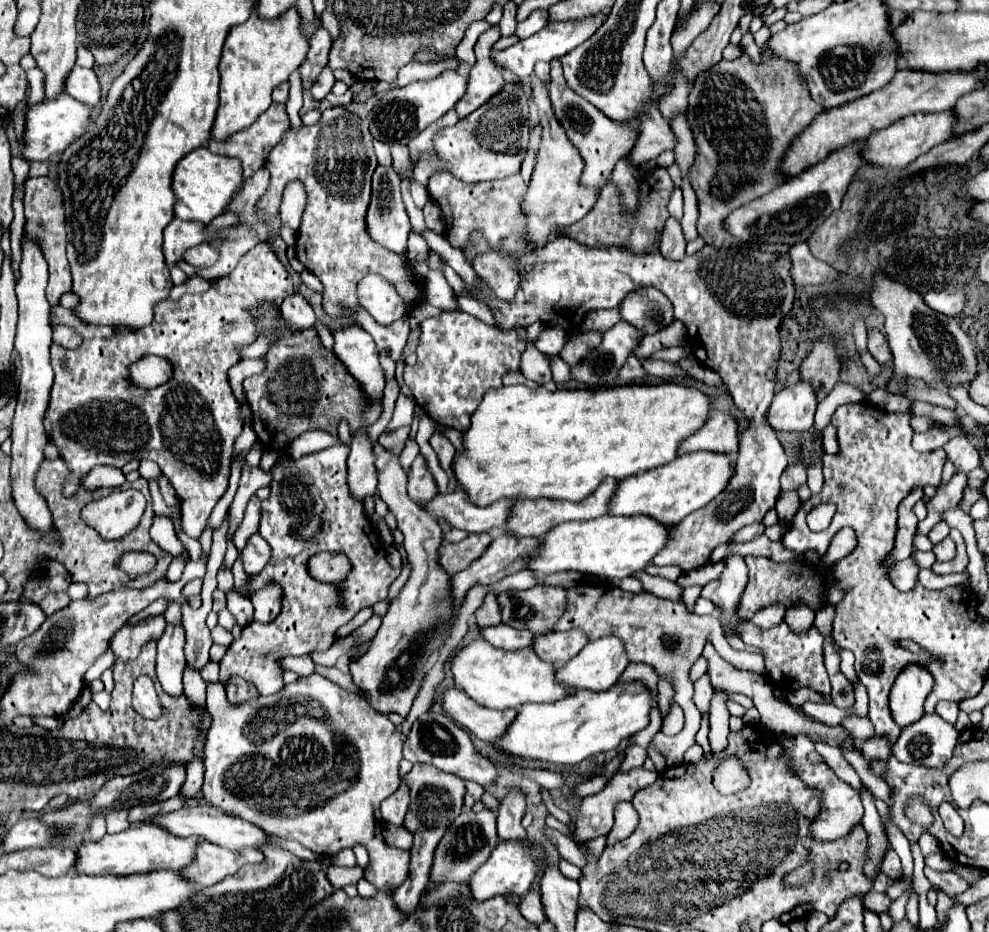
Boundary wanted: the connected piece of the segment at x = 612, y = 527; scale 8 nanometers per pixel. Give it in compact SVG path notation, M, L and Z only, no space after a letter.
M599 516L583 522L563 522L549 530L543 546L529 568L537 578L549 576L559 570L579 570L603 578L625 578L643 570L663 544L669 540L669 528L651 520L651 516Z

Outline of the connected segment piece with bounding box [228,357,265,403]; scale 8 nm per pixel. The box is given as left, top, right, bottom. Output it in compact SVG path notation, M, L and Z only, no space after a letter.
M259 357L255 359L240 360L228 371L229 383L233 394L240 403L246 401L243 391L242 382L246 377L259 374L265 369L264 360Z

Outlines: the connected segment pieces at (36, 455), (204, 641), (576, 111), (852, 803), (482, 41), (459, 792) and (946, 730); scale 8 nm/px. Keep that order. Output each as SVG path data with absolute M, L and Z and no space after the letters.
M23 240L23 260L21 260L21 280L17 282L17 300L19 300L19 322L17 322L17 336L15 336L15 350L21 356L21 384L17 396L17 410L13 418L13 464L11 464L11 486L13 486L13 500L31 528L43 530L53 534L51 512L43 500L43 496L35 490L33 476L39 470L43 460L43 446L47 442L47 434L43 432L43 414L49 408L51 386L53 386L53 370L49 364L49 346L51 346L51 306L45 298L47 288L47 262L35 242Z
M187 600L183 602L183 628L187 634L185 654L187 662L199 670L209 660L209 648L213 644L211 632L205 626L205 618L209 612L211 612L211 600L203 600L203 606L199 610L191 610Z
M557 58L551 60L549 94L551 94L551 104L553 104L557 120L563 124L569 140L579 148L579 152L585 160L583 184L603 188L611 178L615 162L635 146L635 136L639 134L639 116L635 116L635 120L627 120L623 124L615 124L615 120L603 116L603 112L599 112L599 108L595 108L593 104L583 100L579 94L571 92L571 88L567 88L565 78L563 78L563 70L561 70L561 64Z
M797 736L795 738L795 750L789 752L791 758L791 766L799 772L801 780L811 786L811 788L819 788L823 792L823 804L821 804L821 812L815 818L815 822L811 824L811 834L817 840L835 840L841 836L847 836L851 832L851 828L861 822L863 818L863 806L859 800L859 792L849 786L847 782L839 780L837 774L827 766L827 764L809 764L807 762L807 754L813 750L811 740L807 740L807 736Z
M491 26L487 32L483 32L475 44L477 64L469 72L469 86L465 96L457 102L455 112L459 118L465 118L475 108L479 108L485 100L489 100L493 94L497 94L503 88L503 78L497 72L497 68L491 62L491 44L501 38L499 26Z
M413 764L413 770L405 776L405 784L411 790L411 808L405 816L403 826L413 834L415 842L411 846L411 868L407 880L393 892L397 908L403 912L413 912L419 896L423 894L427 882L429 882L429 872L435 856L435 844L443 838L443 832L453 824L453 820L461 814L463 810L463 796L465 796L465 782L449 772L443 772L431 764Z
M925 714L915 724L901 730L893 746L893 756L905 764L941 768L953 754L959 732L937 714Z

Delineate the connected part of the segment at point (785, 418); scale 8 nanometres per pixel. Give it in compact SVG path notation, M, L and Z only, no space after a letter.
M799 380L775 394L773 404L767 412L767 420L773 430L809 430L813 428L815 410L815 388L811 388L807 380Z

